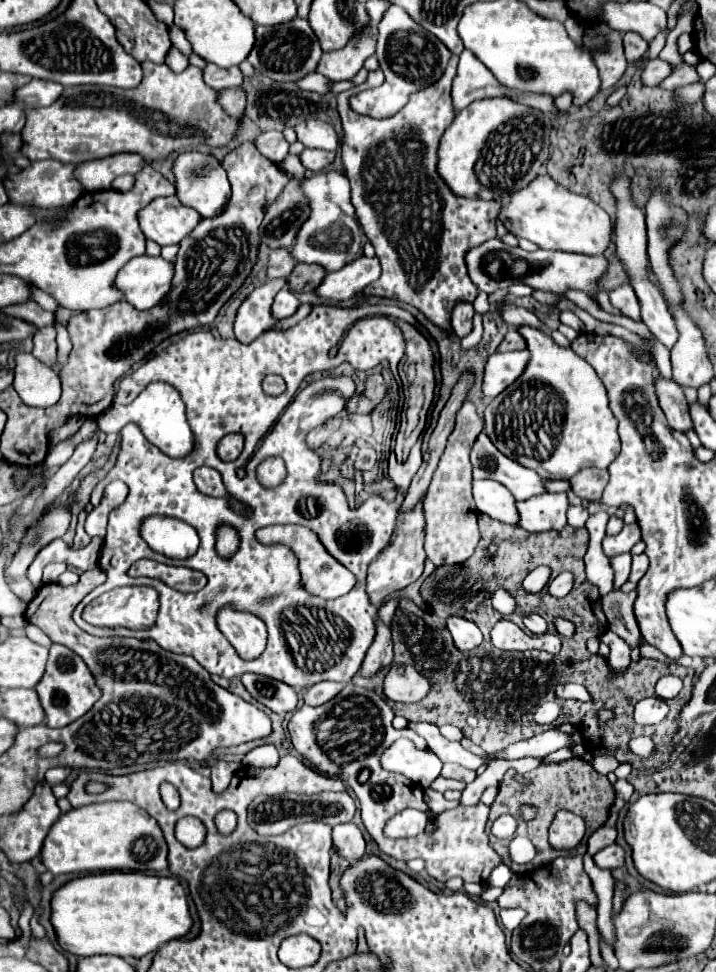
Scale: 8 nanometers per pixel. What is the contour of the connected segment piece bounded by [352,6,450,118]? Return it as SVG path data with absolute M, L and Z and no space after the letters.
M390 6L384 12L382 22L378 24L378 32L380 36L376 44L376 58L384 70L386 80L378 88L352 96L352 110L372 118L388 118L408 102L408 96L414 90L426 88L442 76L450 58L450 50L436 36L428 34L428 30L420 28L420 24L416 24L400 6Z

